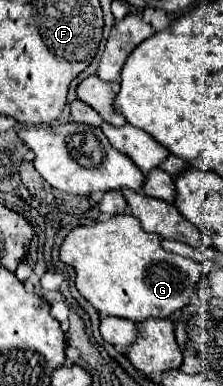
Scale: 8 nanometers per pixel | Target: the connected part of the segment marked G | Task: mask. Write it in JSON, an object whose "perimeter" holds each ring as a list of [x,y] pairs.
{"perimeter":[[[131,213],[113,215],[107,221],[97,221],[89,227],[71,229],[59,249],[59,259],[75,269],[77,291],[99,311],[99,315],[125,317],[135,323],[149,317],[169,317],[171,313],[183,309],[183,305],[197,297],[199,279],[205,277],[201,263],[167,253],[161,247],[161,237],[157,233],[143,231],[141,221]]]}

